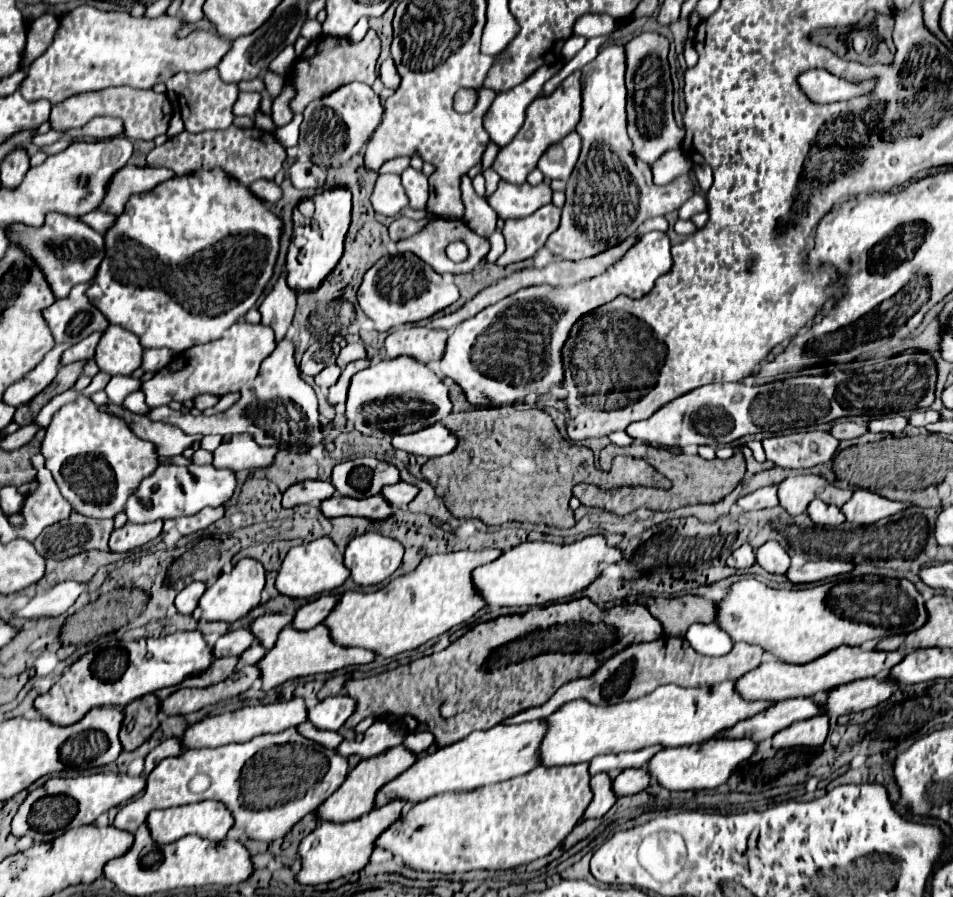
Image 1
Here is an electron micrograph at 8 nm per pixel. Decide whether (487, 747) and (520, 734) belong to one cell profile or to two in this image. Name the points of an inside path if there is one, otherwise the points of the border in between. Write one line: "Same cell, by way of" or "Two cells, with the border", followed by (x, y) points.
Same cell, by way of (505, 744)

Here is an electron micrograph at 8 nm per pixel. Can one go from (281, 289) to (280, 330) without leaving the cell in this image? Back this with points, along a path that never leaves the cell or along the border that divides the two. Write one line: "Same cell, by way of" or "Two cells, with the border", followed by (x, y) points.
Same cell, by way of (279, 310)

